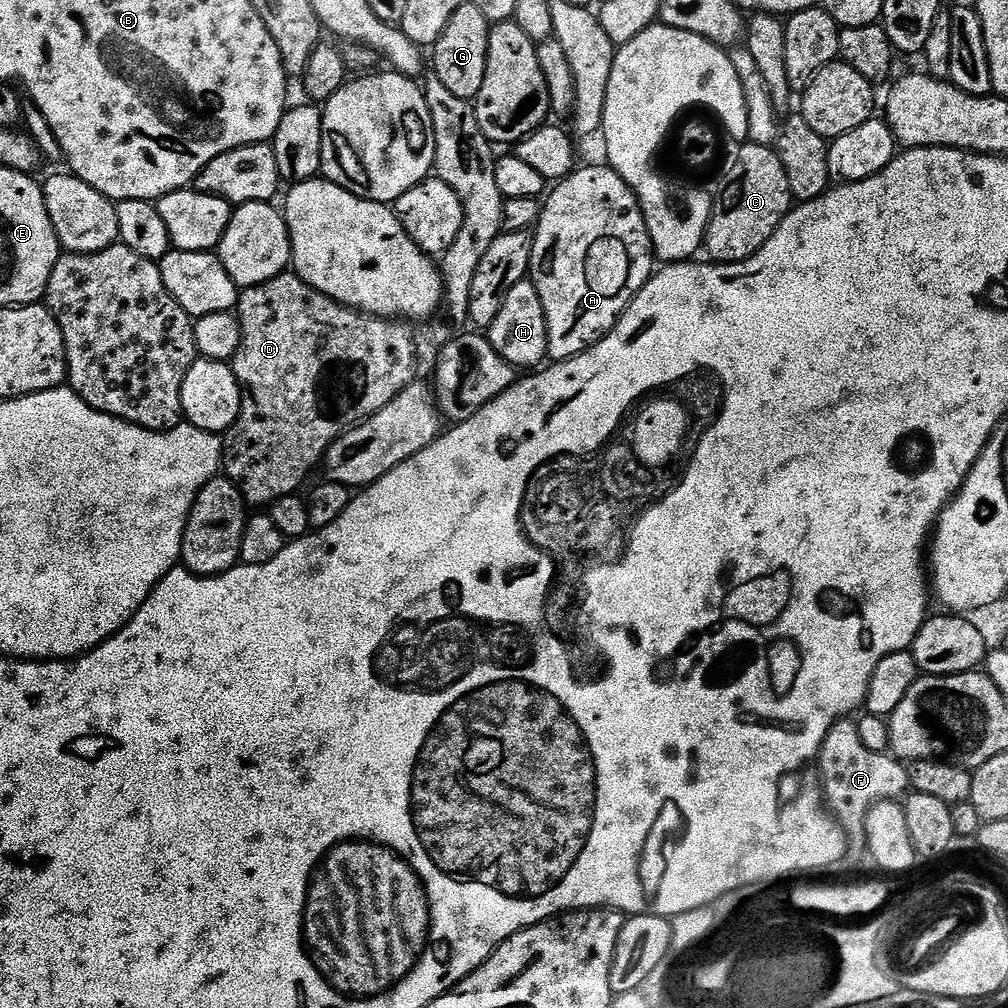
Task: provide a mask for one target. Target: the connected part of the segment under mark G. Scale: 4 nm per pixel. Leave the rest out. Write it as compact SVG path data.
M465 2L458 6L458 10L454 10L450 22L446 22L442 34L431 49L430 64L436 67L435 79L440 80L442 86L450 90L450 94L458 94L458 98L469 102L475 101L478 90L482 90L482 78L486 78L489 27L486 14L482 14L478 6Z

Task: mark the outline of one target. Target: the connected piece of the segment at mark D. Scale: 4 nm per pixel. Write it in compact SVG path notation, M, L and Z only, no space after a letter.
M285 270L280 275L270 278L253 288L241 291L238 301L238 319L240 321L240 349L236 351L230 363L236 381L240 383L240 417L236 424L228 429L223 437L224 455L222 457L222 472L239 490L241 497L249 505L264 504L271 506L283 496L291 496L296 487L308 476L308 471L316 463L325 459L328 447L350 428L356 427L362 420L367 420L378 410L382 410L408 384L413 383L416 372L416 340L407 323L399 320L386 320L379 316L366 316L355 308L347 308L344 304L332 300L326 294L314 290L308 283L300 279L295 271Z

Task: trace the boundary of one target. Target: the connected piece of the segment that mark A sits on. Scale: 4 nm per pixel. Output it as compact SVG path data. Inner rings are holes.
M580 166L553 188L556 189L553 192L551 189L543 201L540 221L536 223L531 237L532 257L528 276L538 290L538 298L542 298L542 310L546 314L548 360L559 362L593 348L615 328L630 301L652 279L654 253L640 201L632 193L631 186L613 168Z

